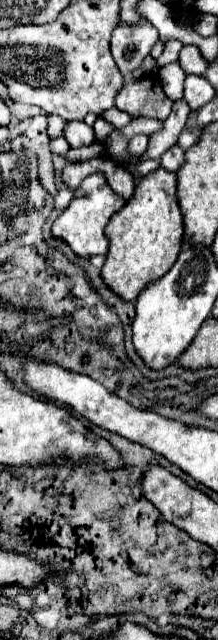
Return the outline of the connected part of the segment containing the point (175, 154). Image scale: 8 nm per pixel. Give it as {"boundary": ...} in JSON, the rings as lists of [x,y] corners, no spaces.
{"boundary":[[[173,146],[171,150],[167,150],[167,154],[163,154],[161,158],[161,166],[169,172],[177,172],[179,166],[185,164],[185,150],[179,146]]]}

